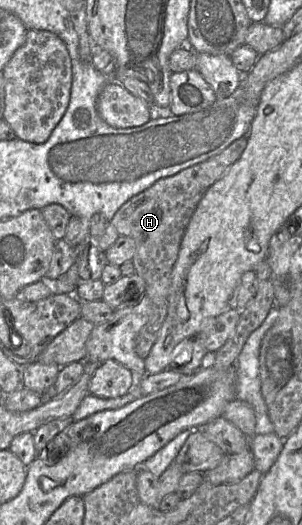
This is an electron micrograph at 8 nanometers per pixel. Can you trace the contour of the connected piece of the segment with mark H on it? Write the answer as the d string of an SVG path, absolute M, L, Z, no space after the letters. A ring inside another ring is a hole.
M247 135L235 140L216 156L186 168L173 176L157 180L124 203L111 223L120 235L132 238L136 250L132 258L136 274L145 281L145 296L151 300L151 318L135 339L136 354L145 359L156 342L167 315L171 274L188 223L206 191L240 158L247 146Z

